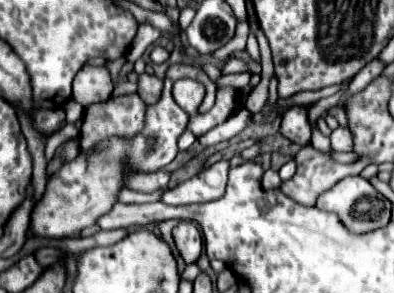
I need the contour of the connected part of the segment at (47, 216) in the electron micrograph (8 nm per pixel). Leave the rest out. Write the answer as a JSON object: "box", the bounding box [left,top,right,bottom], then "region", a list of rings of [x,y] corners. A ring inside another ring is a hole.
{"box":[30,65,216,239],"region":[[[172,65],[164,79],[164,89],[160,95],[160,101],[156,105],[150,105],[146,111],[146,127],[134,141],[110,141],[102,153],[92,153],[86,157],[80,153],[74,161],[68,163],[68,193],[60,193],[60,209],[34,209],[30,217],[30,229],[34,237],[48,237],[48,239],[66,239],[72,235],[78,235],[84,227],[90,227],[96,223],[100,213],[110,211],[110,207],[116,203],[116,195],[122,189],[122,177],[126,167],[138,169],[138,171],[158,171],[166,167],[174,157],[178,155],[178,137],[188,125],[188,113],[174,101],[172,97],[172,85],[174,81],[190,77],[206,87],[204,101],[200,103],[198,111],[204,113],[214,105],[216,97],[216,85],[210,81],[210,77],[196,65]]]}

